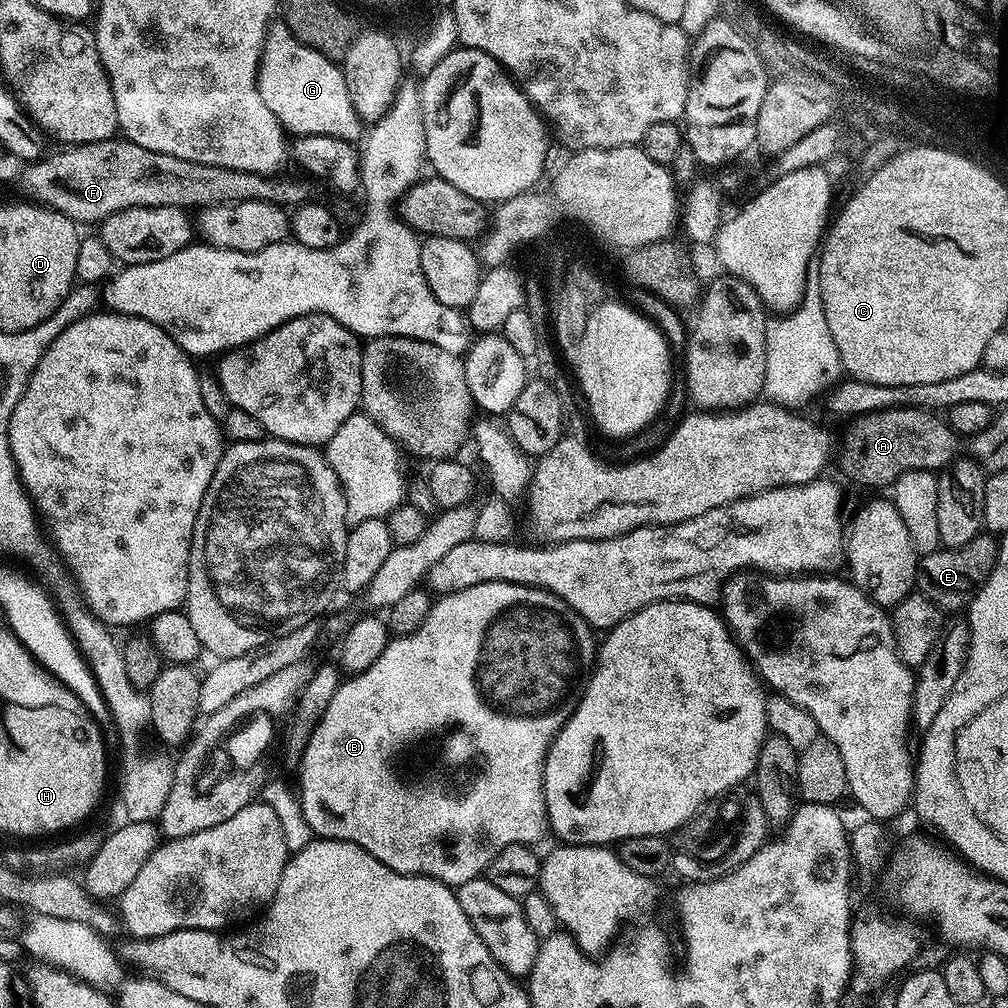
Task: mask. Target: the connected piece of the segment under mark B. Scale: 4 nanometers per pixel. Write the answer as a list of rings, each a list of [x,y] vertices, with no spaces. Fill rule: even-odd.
[[[482,582],[466,590],[441,595],[419,628],[409,636],[389,639],[386,650],[382,650],[382,658],[378,658],[374,666],[348,678],[352,680],[345,679],[340,683],[330,706],[326,707],[321,720],[313,726],[305,750],[298,757],[298,797],[302,814],[312,833],[325,840],[354,842],[362,846],[362,850],[374,854],[378,862],[390,866],[390,870],[407,876],[429,876],[431,880],[441,880],[449,886],[459,886],[477,879],[506,846],[535,845],[544,828],[546,832],[549,827],[544,801],[544,759],[548,756],[552,739],[568,718],[574,693],[581,687],[594,663],[592,635],[593,629],[577,612],[541,588],[527,588],[524,584],[510,582]]]

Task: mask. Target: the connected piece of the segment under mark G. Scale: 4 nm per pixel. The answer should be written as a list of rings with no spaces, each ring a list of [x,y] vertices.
[[[282,22],[268,25],[268,36],[264,39],[264,49],[260,55],[258,70],[258,90],[262,94],[262,102],[270,109],[270,114],[278,118],[280,127],[292,136],[309,136],[310,134],[326,134],[330,138],[340,138],[356,142],[365,135],[366,124],[361,120],[358,110],[354,110],[354,102],[350,102],[350,90],[346,86],[343,67],[333,57],[322,54],[310,46],[306,46]]]

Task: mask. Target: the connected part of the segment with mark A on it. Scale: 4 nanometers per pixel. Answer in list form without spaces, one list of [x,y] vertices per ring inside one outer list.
[[[901,406],[863,417],[844,448],[845,474],[868,488],[887,489],[910,470],[947,469],[961,455],[962,440],[936,416],[932,410]]]

